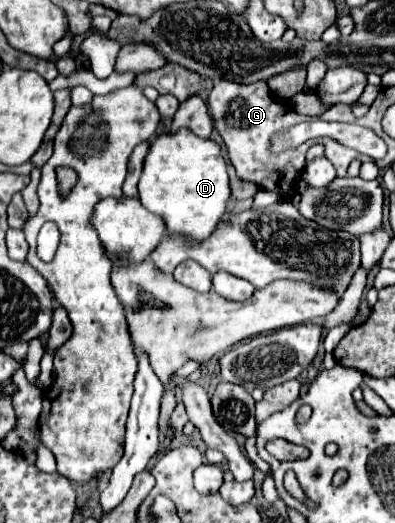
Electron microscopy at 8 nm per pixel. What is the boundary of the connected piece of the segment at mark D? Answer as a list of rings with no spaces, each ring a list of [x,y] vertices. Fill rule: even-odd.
[[[188,129],[156,137],[150,141],[138,189],[142,205],[160,215],[170,233],[184,233],[194,241],[206,239],[214,231],[230,199],[226,161],[220,153],[220,145],[192,135]]]

